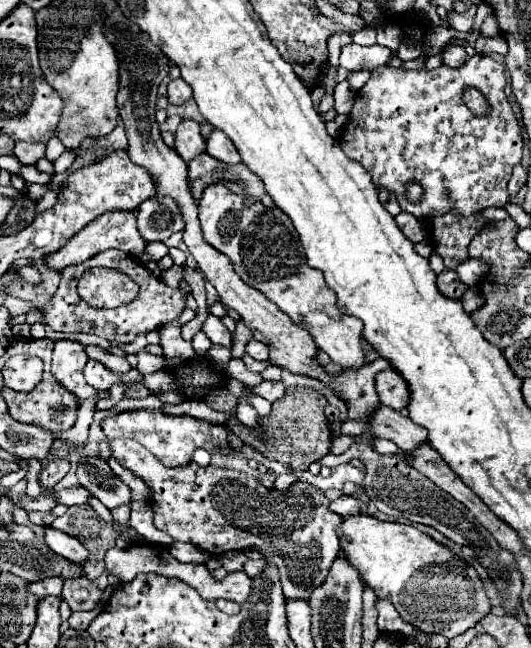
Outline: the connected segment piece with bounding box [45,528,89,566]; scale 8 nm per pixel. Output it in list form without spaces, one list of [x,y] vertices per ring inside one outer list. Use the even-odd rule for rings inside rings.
[[[49,528],[47,534],[45,534],[45,544],[55,554],[61,554],[65,560],[69,560],[73,564],[81,564],[83,566],[89,560],[89,556],[87,556],[89,550],[85,550],[85,546],[77,538],[69,536],[65,532],[59,532],[59,530]]]

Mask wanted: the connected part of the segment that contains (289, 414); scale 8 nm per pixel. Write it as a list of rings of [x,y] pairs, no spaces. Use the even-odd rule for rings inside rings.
[[[221,388],[217,392],[209,394],[209,400],[205,400],[213,410],[223,410],[229,412],[231,418],[227,422],[229,430],[239,436],[245,444],[257,448],[263,456],[267,456],[269,460],[277,460],[293,470],[307,470],[309,464],[317,462],[321,456],[325,456],[329,452],[331,446],[331,430],[329,430],[329,422],[325,418],[325,406],[327,406],[327,398],[313,390],[313,388],[287,388],[285,396],[279,398],[277,402],[273,402],[273,410],[267,418],[259,418],[261,428],[267,432],[265,438],[255,438],[247,426],[243,426],[237,418],[235,418],[235,408],[237,408],[237,400],[227,392],[227,388]]]

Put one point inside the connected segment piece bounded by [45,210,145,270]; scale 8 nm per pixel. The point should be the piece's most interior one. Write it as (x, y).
(118, 230)

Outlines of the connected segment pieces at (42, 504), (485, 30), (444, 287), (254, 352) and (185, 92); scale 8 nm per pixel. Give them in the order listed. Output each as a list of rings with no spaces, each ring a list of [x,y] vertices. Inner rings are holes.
[[[41,494],[37,500],[31,500],[29,496],[21,496],[21,506],[31,512],[31,510],[51,510],[55,506],[55,500],[51,494]]]
[[[489,14],[481,26],[481,34],[487,36],[487,38],[495,38],[495,36],[501,36],[501,28],[499,28],[499,20],[495,14]]]
[[[443,270],[437,276],[437,288],[441,288],[441,294],[445,294],[449,298],[457,298],[457,300],[467,290],[467,286],[463,282],[459,282],[459,278],[457,278],[457,274],[453,270]]]
[[[251,338],[251,340],[247,342],[245,350],[247,350],[247,354],[249,354],[251,358],[255,358],[255,360],[267,360],[267,352],[269,352],[267,346],[261,344],[261,342],[257,342],[255,338]]]
[[[177,78],[167,84],[167,98],[171,104],[185,104],[187,100],[193,98],[193,90],[185,80]]]

